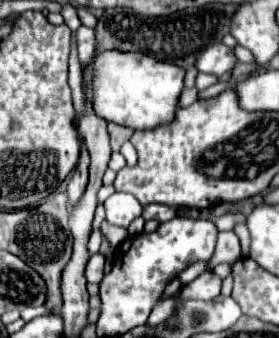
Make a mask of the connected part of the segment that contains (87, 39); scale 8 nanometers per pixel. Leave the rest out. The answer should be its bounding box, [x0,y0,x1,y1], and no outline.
[78,26,96,66]

